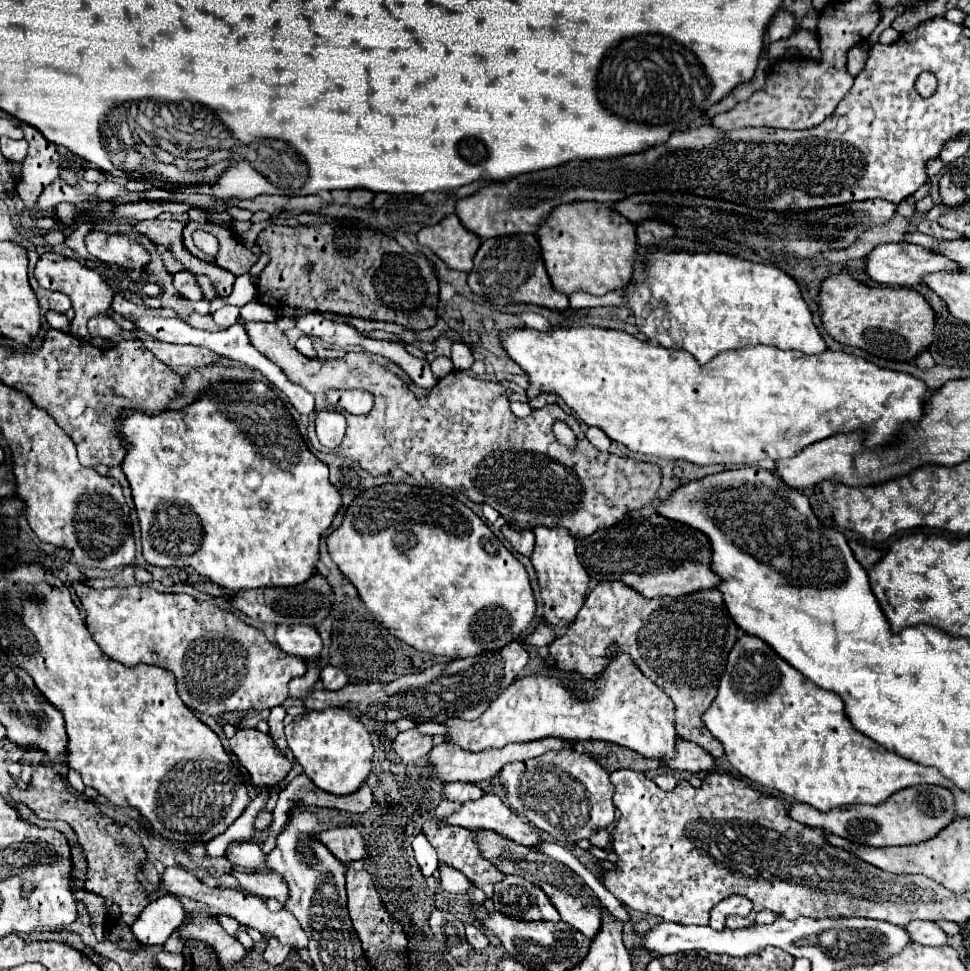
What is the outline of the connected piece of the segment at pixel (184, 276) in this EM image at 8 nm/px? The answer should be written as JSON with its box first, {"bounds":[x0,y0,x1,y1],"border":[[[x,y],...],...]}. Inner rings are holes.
{"bounds":[174,271,204,301],"border":[[[190,271],[174,273],[174,287],[176,287],[176,291],[178,291],[182,297],[186,297],[186,299],[192,299],[192,301],[204,299],[202,289],[196,285],[196,277],[190,275]]]}

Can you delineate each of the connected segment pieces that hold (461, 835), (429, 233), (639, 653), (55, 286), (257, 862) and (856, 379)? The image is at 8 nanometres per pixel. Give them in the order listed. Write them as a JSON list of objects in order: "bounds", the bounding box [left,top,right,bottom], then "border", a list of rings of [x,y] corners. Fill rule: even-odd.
[{"bounds":[424,800,504,899],"border":[[[443,800],[437,807],[436,813],[434,813],[434,817],[432,819],[428,819],[426,823],[424,823],[424,833],[428,835],[428,841],[432,843],[432,847],[436,849],[436,853],[438,853],[438,859],[440,859],[440,863],[448,863],[450,867],[454,867],[454,869],[458,869],[458,871],[462,871],[478,889],[482,889],[484,893],[486,893],[486,897],[488,899],[492,899],[492,889],[494,889],[494,883],[498,883],[500,879],[504,879],[504,875],[492,865],[492,863],[488,863],[488,861],[484,861],[482,857],[480,857],[480,849],[478,849],[478,845],[474,843],[474,835],[470,835],[470,831],[468,829],[464,829],[464,827],[452,827],[452,825],[446,825],[446,827],[436,827],[436,819],[442,819],[442,817],[446,817],[446,815],[450,815],[452,811],[456,811],[456,809],[460,808],[461,803],[452,802],[449,800]]]},{"bounds":[418,213,480,271],"border":[[[454,213],[434,227],[424,227],[418,233],[418,241],[432,249],[448,267],[458,271],[472,269],[472,259],[480,247],[480,237],[462,227]]]},{"bounds":[524,581,738,759],"border":[[[604,581],[598,583],[586,597],[584,607],[580,609],[578,617],[574,623],[570,623],[566,635],[554,639],[554,631],[552,627],[542,621],[538,623],[538,627],[524,639],[526,645],[532,647],[548,647],[550,655],[554,657],[558,669],[562,673],[566,673],[562,677],[564,685],[570,687],[572,693],[576,693],[580,699],[588,699],[588,695],[578,689],[572,683],[572,675],[576,673],[580,679],[586,681],[594,681],[598,677],[598,673],[602,673],[606,669],[606,663],[614,657],[614,651],[626,653],[632,657],[632,661],[640,667],[640,671],[652,679],[660,689],[664,689],[664,693],[668,697],[672,697],[674,705],[676,705],[676,719],[674,719],[674,727],[676,727],[676,735],[692,741],[696,745],[700,745],[702,749],[706,749],[714,759],[724,755],[724,747],[722,743],[718,743],[718,739],[714,739],[714,735],[710,735],[710,731],[706,731],[706,727],[700,721],[700,715],[708,709],[708,705],[712,703],[712,699],[716,697],[716,687],[718,687],[718,673],[724,671],[726,665],[726,657],[736,641],[736,633],[738,627],[736,623],[730,619],[722,595],[718,589],[704,589],[704,591],[694,591],[690,595],[682,595],[682,597],[654,597],[654,599],[646,599],[640,593],[632,591],[630,587],[626,587],[620,581]]]},{"bounds":[34,253,114,339],"border":[[[44,253],[44,255],[40,255],[40,259],[34,267],[34,277],[40,283],[40,287],[50,289],[50,291],[60,291],[70,297],[72,307],[76,311],[74,319],[70,321],[70,333],[74,333],[82,339],[90,339],[86,323],[92,315],[108,315],[110,313],[110,303],[112,303],[114,291],[108,287],[108,283],[94,269],[80,265],[76,259],[68,259],[58,253]]]},{"bounds":[226,841,270,871],"border":[[[238,841],[232,843],[230,849],[226,849],[226,859],[242,869],[254,869],[254,871],[270,871],[264,863],[266,855],[262,849],[252,841]]]},{"bounds":[500,327,928,465],"border":[[[520,327],[520,329],[506,329],[500,331],[500,343],[504,347],[504,351],[508,353],[508,357],[512,361],[516,361],[522,371],[528,375],[528,391],[526,395],[538,397],[542,393],[550,393],[550,395],[558,395],[576,417],[580,417],[582,423],[586,423],[588,427],[598,427],[602,429],[612,441],[618,441],[622,445],[626,445],[630,451],[636,453],[644,453],[644,455],[654,455],[654,457],[662,457],[662,459],[684,459],[696,465],[756,465],[762,459],[784,459],[784,457],[794,457],[798,455],[804,447],[822,441],[826,437],[838,435],[838,433],[848,433],[848,431],[856,431],[862,429],[866,431],[866,443],[868,449],[878,449],[884,447],[886,443],[890,443],[898,433],[904,421],[910,423],[918,423],[918,419],[924,413],[924,401],[928,399],[928,389],[922,381],[914,379],[912,375],[906,373],[898,373],[898,371],[890,371],[890,369],[882,369],[870,361],[864,361],[860,357],[842,353],[842,351],[824,351],[824,359],[820,355],[806,355],[806,353],[798,353],[798,351],[780,351],[774,347],[764,347],[764,345],[754,345],[754,347],[740,347],[734,351],[724,351],[722,355],[716,355],[710,363],[706,365],[698,365],[696,359],[688,353],[688,351],[674,351],[674,349],[666,349],[660,345],[650,345],[644,343],[624,331],[618,329],[602,329],[602,327],[552,327],[548,333],[546,331],[538,331],[538,329],[528,329],[528,327]]]}]

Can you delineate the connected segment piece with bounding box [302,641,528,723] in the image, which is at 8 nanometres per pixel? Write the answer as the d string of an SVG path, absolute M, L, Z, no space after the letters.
M514 641L498 651L488 651L466 659L454 659L450 663L438 663L416 675L402 675L400 679L386 685L370 683L370 685L352 685L352 689L344 687L340 691L310 691L306 697L302 697L302 701L306 709L328 709L328 707L346 707L350 699L354 699L354 709L358 711L370 709L370 719L380 719L380 721L398 721L404 717L420 723L446 721L454 717L476 719L518 677L518 673L526 667L526 663L528 663L528 653L524 645Z

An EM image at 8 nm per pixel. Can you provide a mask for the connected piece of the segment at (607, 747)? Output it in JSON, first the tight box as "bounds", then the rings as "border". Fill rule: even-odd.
{"bounds":[574,741,660,773],"border":[[[578,741],[574,749],[580,753],[590,753],[608,773],[618,771],[618,769],[634,769],[634,771],[646,773],[646,771],[654,771],[660,767],[658,759],[646,759],[644,755],[638,755],[636,751],[618,747],[614,743]]]}

